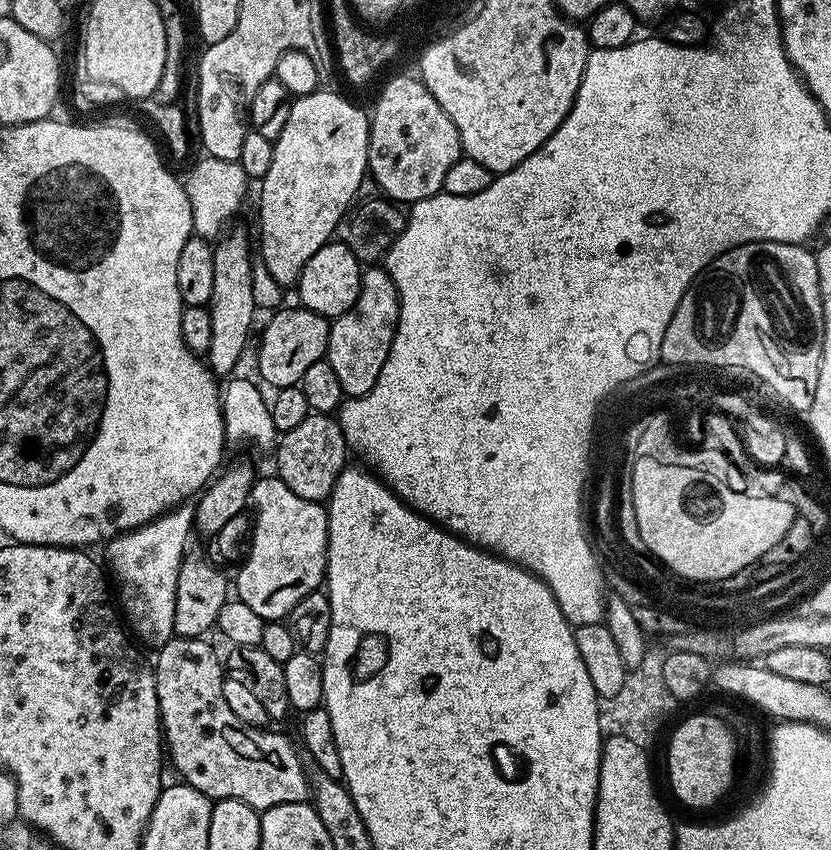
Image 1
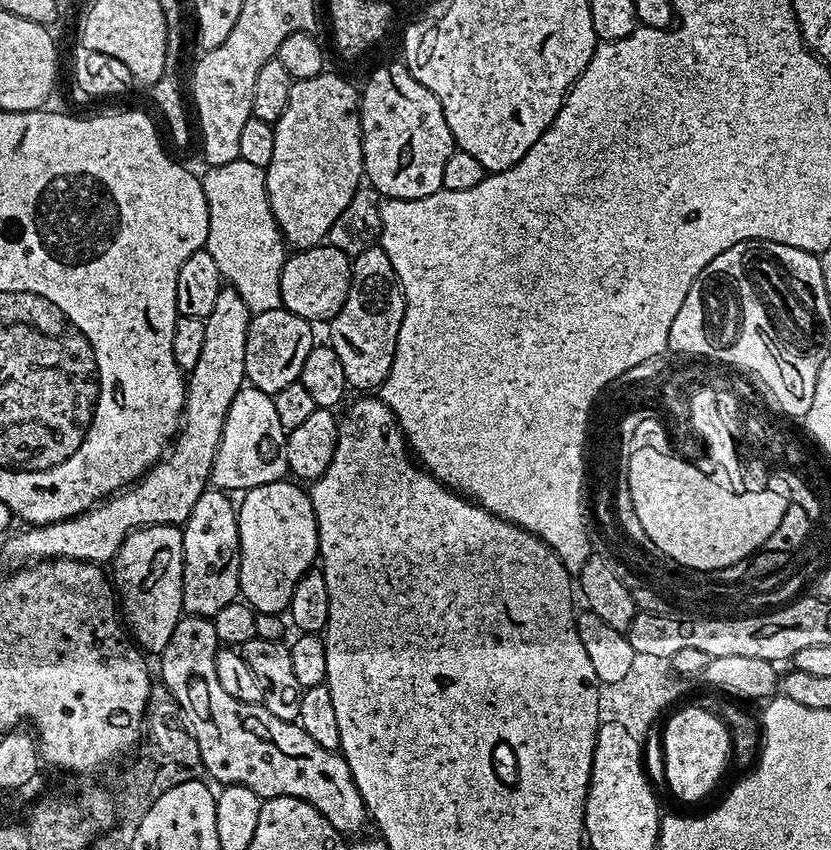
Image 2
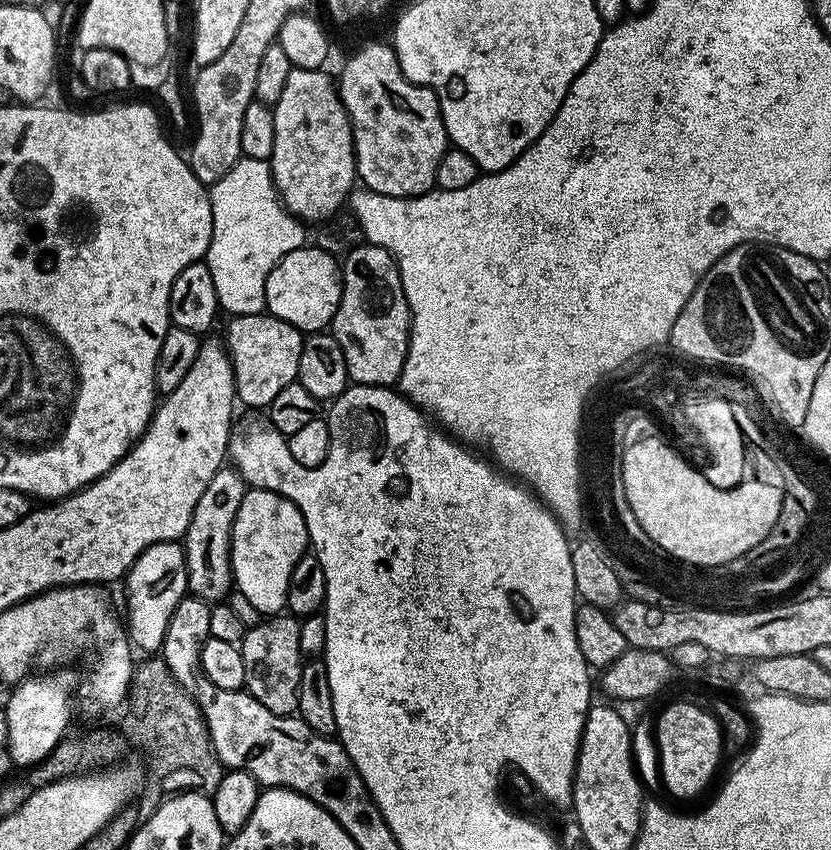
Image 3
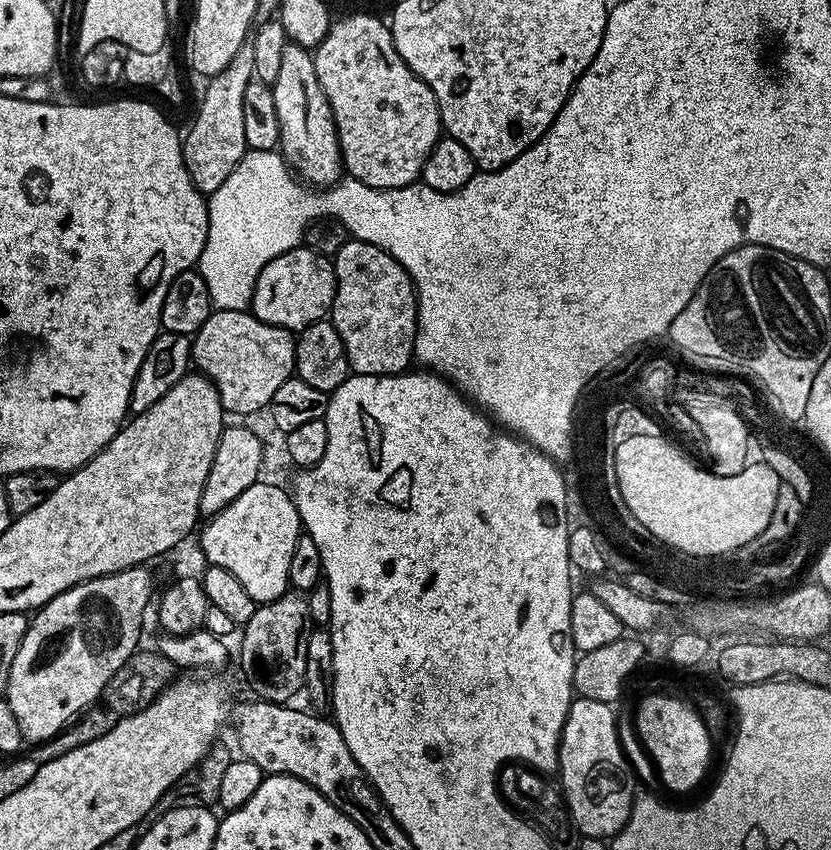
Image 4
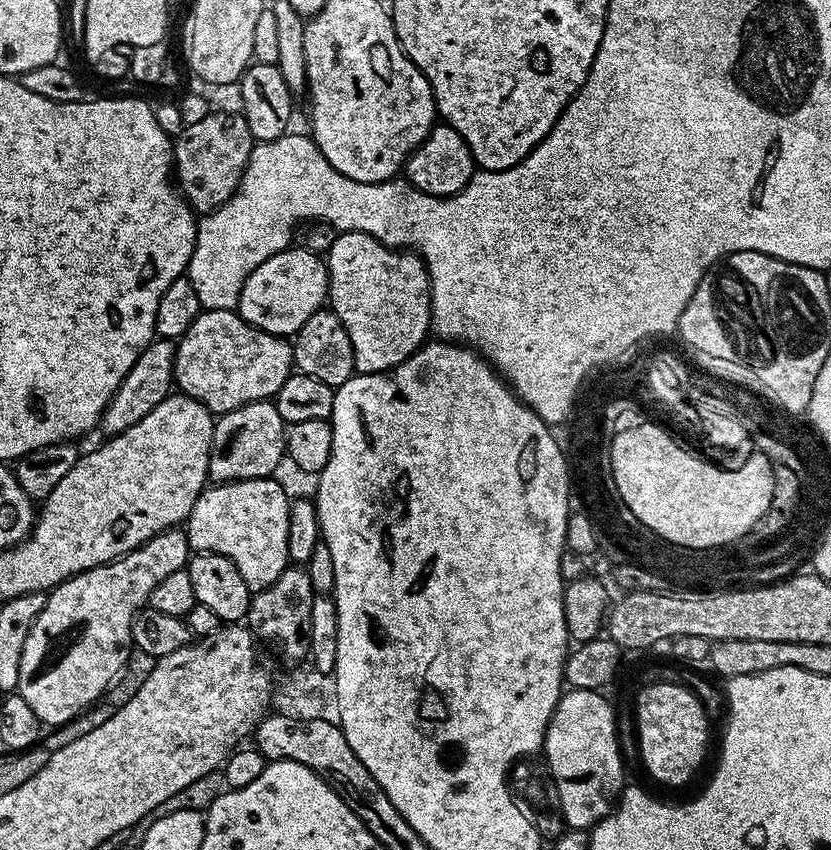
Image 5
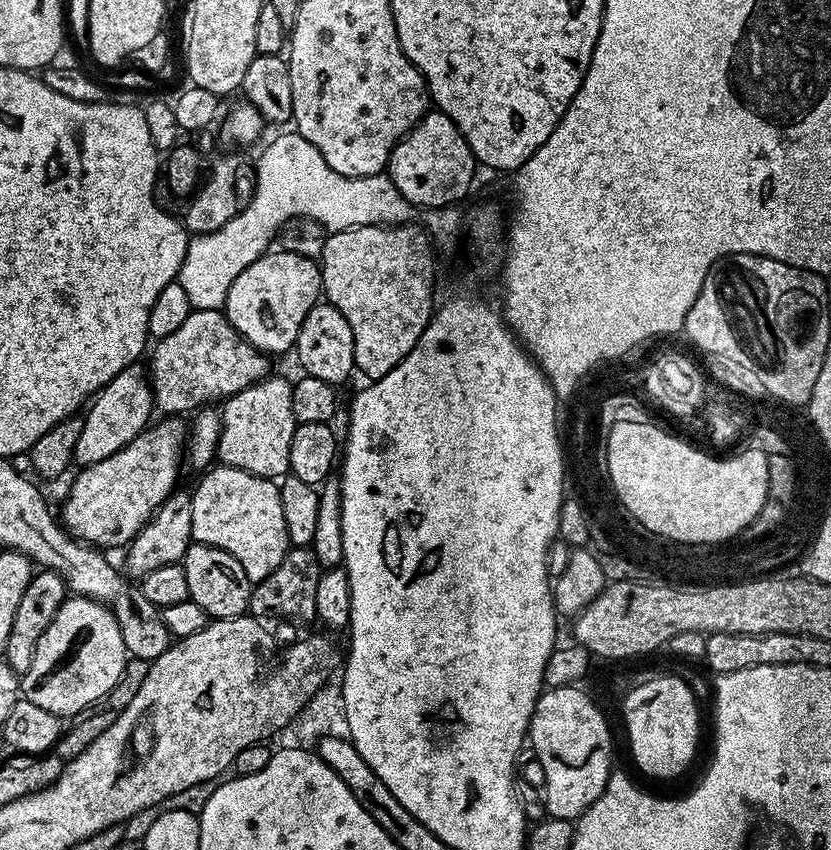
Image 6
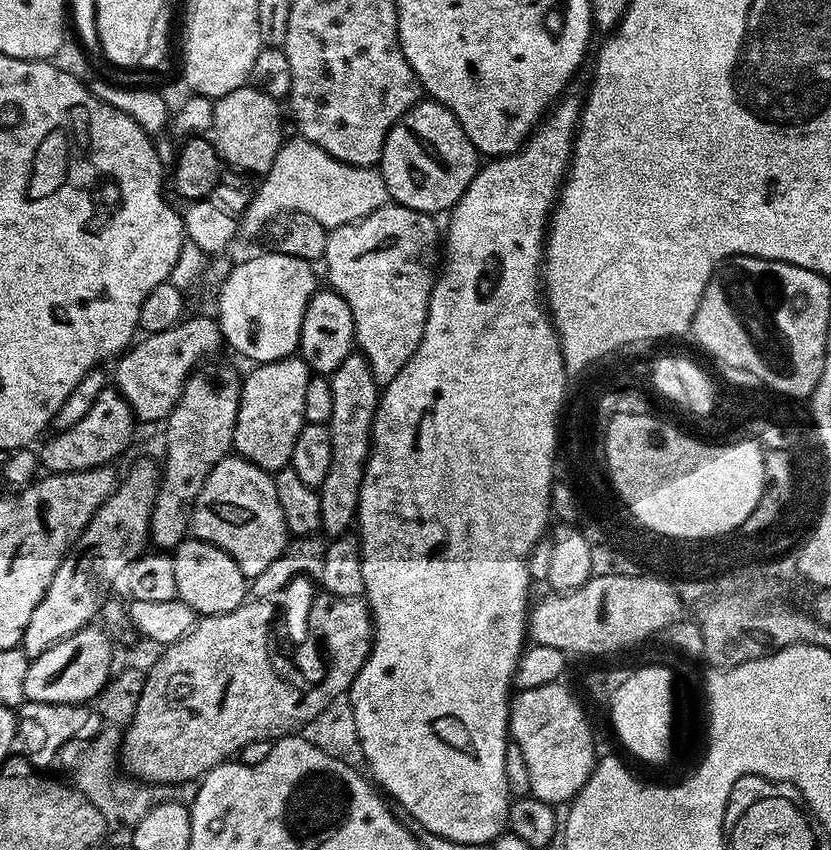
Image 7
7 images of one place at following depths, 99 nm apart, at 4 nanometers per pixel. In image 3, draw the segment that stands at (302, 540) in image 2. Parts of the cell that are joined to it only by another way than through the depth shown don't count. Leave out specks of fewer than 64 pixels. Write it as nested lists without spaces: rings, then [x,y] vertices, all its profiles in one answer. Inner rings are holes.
[[[252,488],[245,491],[236,521],[232,524],[232,579],[235,591],[241,592],[250,606],[262,614],[280,614],[288,603],[290,574],[309,547],[306,522],[293,500],[287,500],[275,490]]]

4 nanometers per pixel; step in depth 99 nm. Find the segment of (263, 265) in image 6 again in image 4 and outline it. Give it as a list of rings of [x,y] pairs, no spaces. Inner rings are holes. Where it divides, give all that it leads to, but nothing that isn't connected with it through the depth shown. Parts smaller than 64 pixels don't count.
[[[301,246],[274,258],[260,271],[250,311],[262,322],[299,334],[306,326],[325,319],[331,313],[335,293],[336,269],[333,261],[312,248]]]

